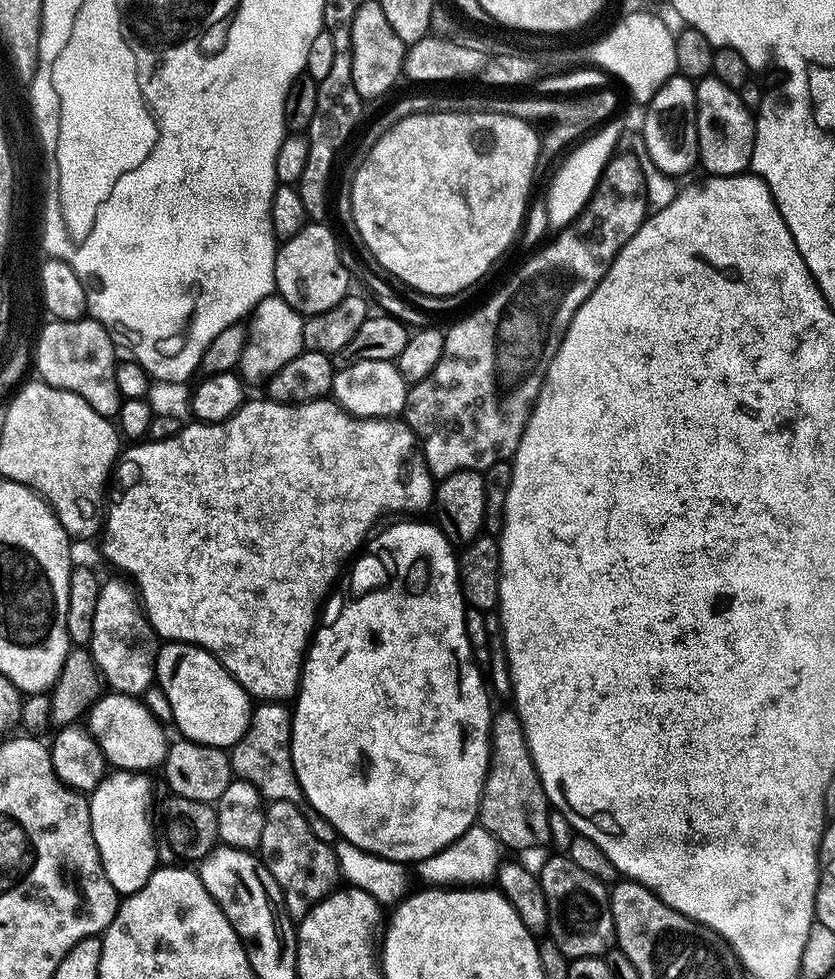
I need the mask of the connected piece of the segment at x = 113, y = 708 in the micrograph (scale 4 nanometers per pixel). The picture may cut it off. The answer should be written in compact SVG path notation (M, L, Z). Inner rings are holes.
M114 691L101 695L86 713L86 727L98 742L105 761L116 770L147 773L152 770L148 768L159 769L168 753L170 736L164 733L165 725L150 714L143 699L135 696Z

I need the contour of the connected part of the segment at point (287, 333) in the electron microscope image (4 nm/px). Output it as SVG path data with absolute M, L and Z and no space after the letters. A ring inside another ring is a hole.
M279 294L267 296L247 317L246 327L248 337L246 346L242 350L240 359L239 375L249 385L259 382L267 382L290 358L297 356L299 352L305 351L302 330L304 329L305 317L295 312Z

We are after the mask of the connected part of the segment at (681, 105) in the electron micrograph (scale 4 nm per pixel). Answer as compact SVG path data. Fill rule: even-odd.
M671 76L647 104L644 116L644 148L652 164L668 176L680 176L700 159L696 129L696 86L687 76Z

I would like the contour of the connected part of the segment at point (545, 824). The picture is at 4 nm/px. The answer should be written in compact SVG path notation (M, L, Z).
M497 711L492 718L488 773L484 779L484 789L480 799L479 827L486 829L505 849L540 848L552 836L552 824L548 821L548 812L550 813L550 805L542 782L538 778L538 770L532 761L522 722L517 718L515 711Z

